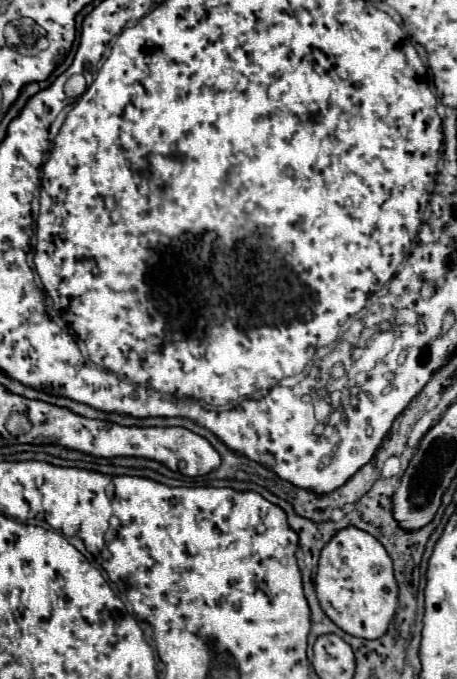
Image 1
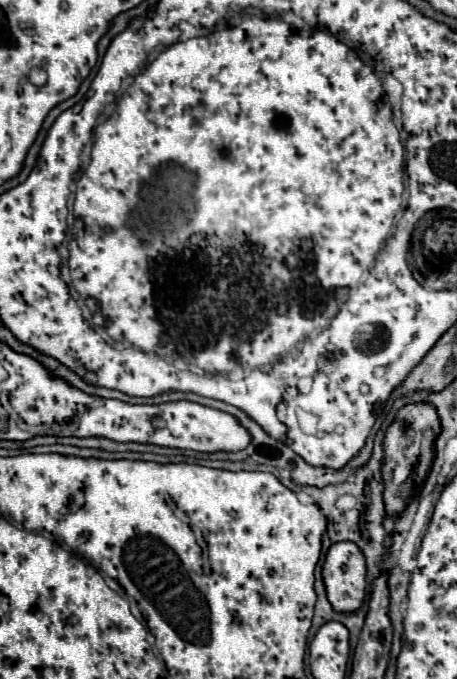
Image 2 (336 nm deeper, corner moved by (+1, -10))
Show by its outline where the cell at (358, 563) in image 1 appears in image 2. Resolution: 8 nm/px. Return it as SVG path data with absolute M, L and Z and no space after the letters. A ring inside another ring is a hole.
M354 542L332 544L324 562L328 600L338 612L356 612L364 600L366 562Z

